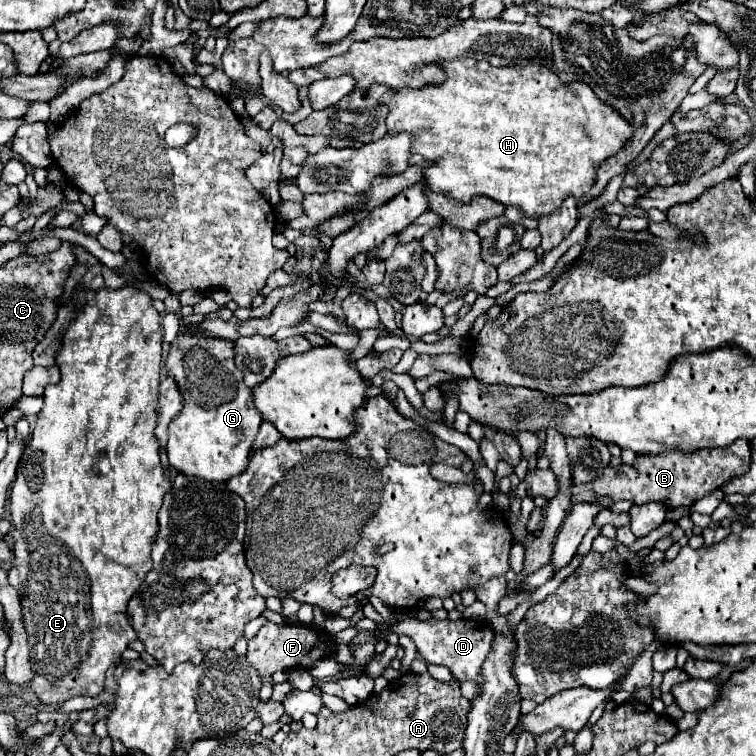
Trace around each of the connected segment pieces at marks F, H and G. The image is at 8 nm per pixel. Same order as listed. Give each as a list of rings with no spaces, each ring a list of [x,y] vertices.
[[[266,621],[258,635],[248,641],[248,663],[258,671],[260,677],[268,679],[276,671],[306,671],[318,661],[334,657],[334,639],[318,625],[304,625],[304,623],[282,623],[276,625]]]
[[[454,59],[452,63],[442,63],[442,67],[444,67],[448,79],[444,83],[440,83],[440,85],[426,85],[422,89],[400,89],[400,91],[384,95],[384,103],[390,107],[390,113],[386,117],[386,125],[388,125],[388,133],[410,131],[414,135],[412,153],[420,153],[424,159],[436,163],[436,165],[424,169],[424,179],[426,179],[428,189],[436,191],[436,193],[452,195],[454,199],[458,199],[462,203],[468,203],[476,195],[486,195],[486,197],[490,197],[490,199],[494,199],[494,201],[498,201],[498,203],[502,203],[506,207],[514,205],[514,207],[522,209],[532,219],[540,219],[544,215],[550,215],[556,207],[560,207],[560,203],[566,197],[582,197],[582,195],[586,195],[590,191],[590,187],[594,187],[594,183],[596,183],[598,167],[606,159],[616,155],[632,139],[632,135],[636,131],[636,125],[632,121],[628,121],[616,109],[602,103],[586,83],[578,83],[578,81],[562,83],[554,71],[550,71],[548,67],[538,65],[538,63],[528,63],[524,67],[492,67],[488,61]]]
[[[180,329],[166,359],[166,367],[170,375],[178,379],[186,403],[168,427],[170,437],[166,451],[170,465],[178,473],[208,481],[228,481],[244,473],[262,417],[252,403],[250,389],[242,381],[242,371],[234,365],[234,343],[212,339],[202,331],[190,335]]]

